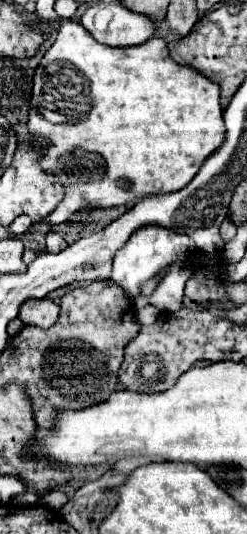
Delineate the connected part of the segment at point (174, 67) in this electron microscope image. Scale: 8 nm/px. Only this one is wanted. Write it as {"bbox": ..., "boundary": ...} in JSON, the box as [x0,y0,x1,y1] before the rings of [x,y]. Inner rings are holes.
{"bbox":[29,21,225,225],"boundary":[[[65,21],[59,29],[59,35],[53,43],[53,47],[45,53],[45,57],[41,59],[37,71],[35,71],[35,81],[33,81],[33,97],[31,97],[31,115],[29,115],[29,133],[31,137],[39,137],[43,135],[45,139],[49,139],[49,147],[41,149],[39,153],[41,157],[41,165],[51,171],[59,181],[65,183],[65,199],[59,203],[59,207],[49,213],[43,223],[47,225],[57,225],[63,223],[69,215],[77,213],[81,209],[81,199],[85,199],[87,203],[107,209],[107,207],[115,207],[115,205],[125,205],[133,199],[143,199],[147,195],[165,195],[165,193],[175,193],[179,189],[183,189],[193,175],[197,175],[197,171],[201,169],[203,161],[213,155],[217,151],[217,147],[223,145],[225,141],[225,123],[223,123],[223,109],[219,105],[219,93],[221,87],[211,81],[209,77],[205,79],[203,73],[199,73],[193,67],[183,67],[177,61],[171,59],[167,43],[159,37],[151,37],[147,43],[139,45],[139,47],[107,47],[95,39],[91,39],[91,35],[87,35],[85,27],[81,23],[73,23],[73,21]]]}

